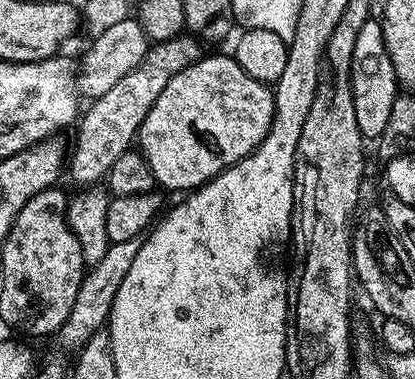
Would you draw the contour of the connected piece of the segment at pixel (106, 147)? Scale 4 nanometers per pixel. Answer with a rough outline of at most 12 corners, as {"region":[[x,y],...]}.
{"region":[[190,34],[151,43],[77,121],[68,176],[105,181],[164,86],[200,59]]}

